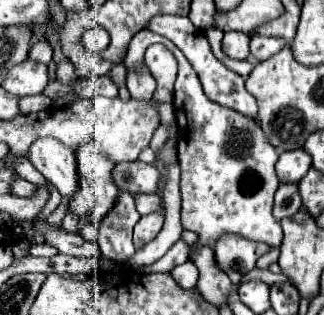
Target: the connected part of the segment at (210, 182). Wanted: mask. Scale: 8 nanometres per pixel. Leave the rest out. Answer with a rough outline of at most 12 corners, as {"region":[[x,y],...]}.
{"region":[[139,30],[125,66],[167,46],[181,224],[281,246],[275,148],[257,120],[215,106],[167,38]]}

